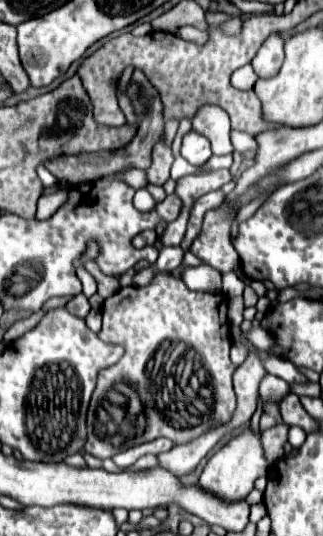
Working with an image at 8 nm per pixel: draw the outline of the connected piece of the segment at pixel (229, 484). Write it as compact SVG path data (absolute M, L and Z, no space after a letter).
M246 428L238 438L230 440L224 448L220 448L206 464L202 476L200 476L200 482L198 486L224 500L224 502L240 502L244 500L252 488L254 488L254 480L260 478L260 476L266 476L268 474L268 462L264 458L264 452L262 452L262 444L260 444L260 436L258 434L252 434L250 428Z

